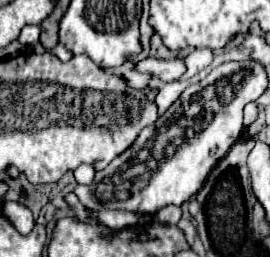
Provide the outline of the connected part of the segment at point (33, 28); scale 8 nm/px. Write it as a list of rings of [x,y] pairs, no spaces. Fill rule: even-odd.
[[[25,25],[25,27],[21,29],[19,43],[21,43],[21,45],[31,45],[31,43],[35,43],[35,41],[39,41],[39,33],[41,33],[41,29],[39,29],[37,25]]]

